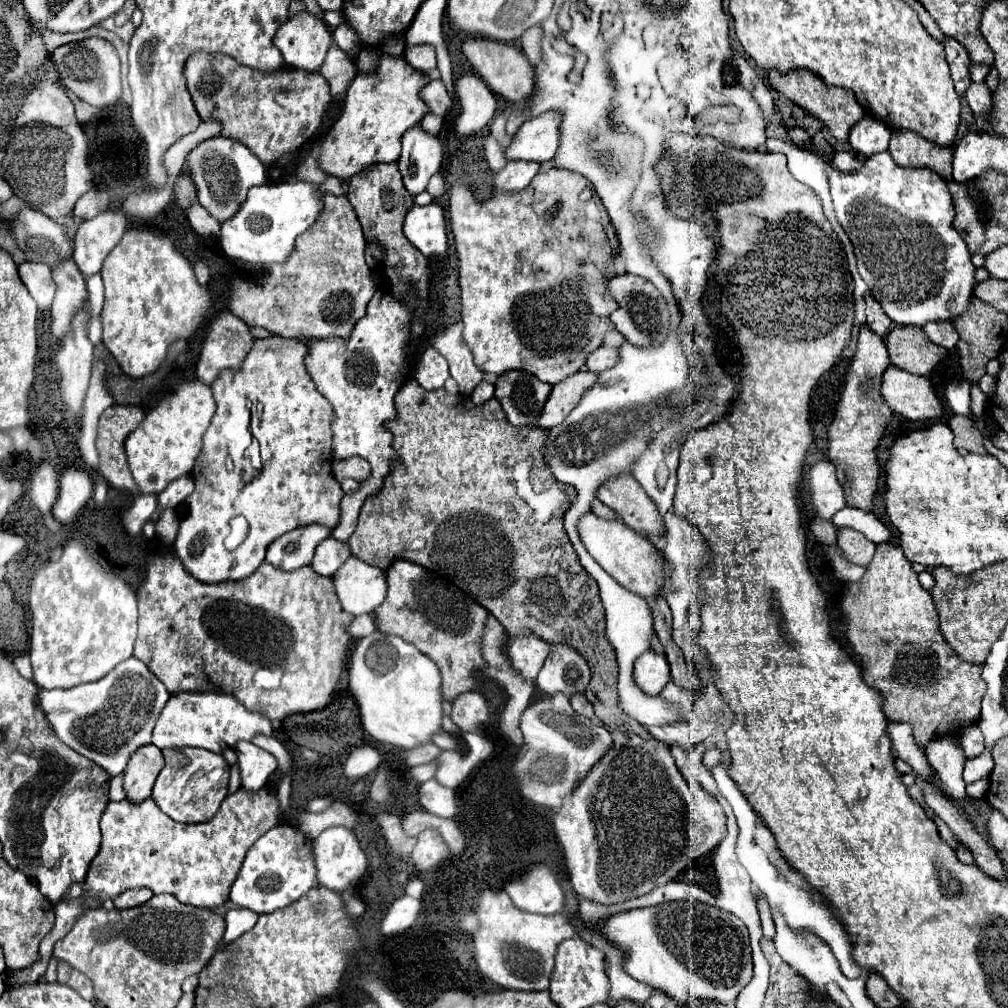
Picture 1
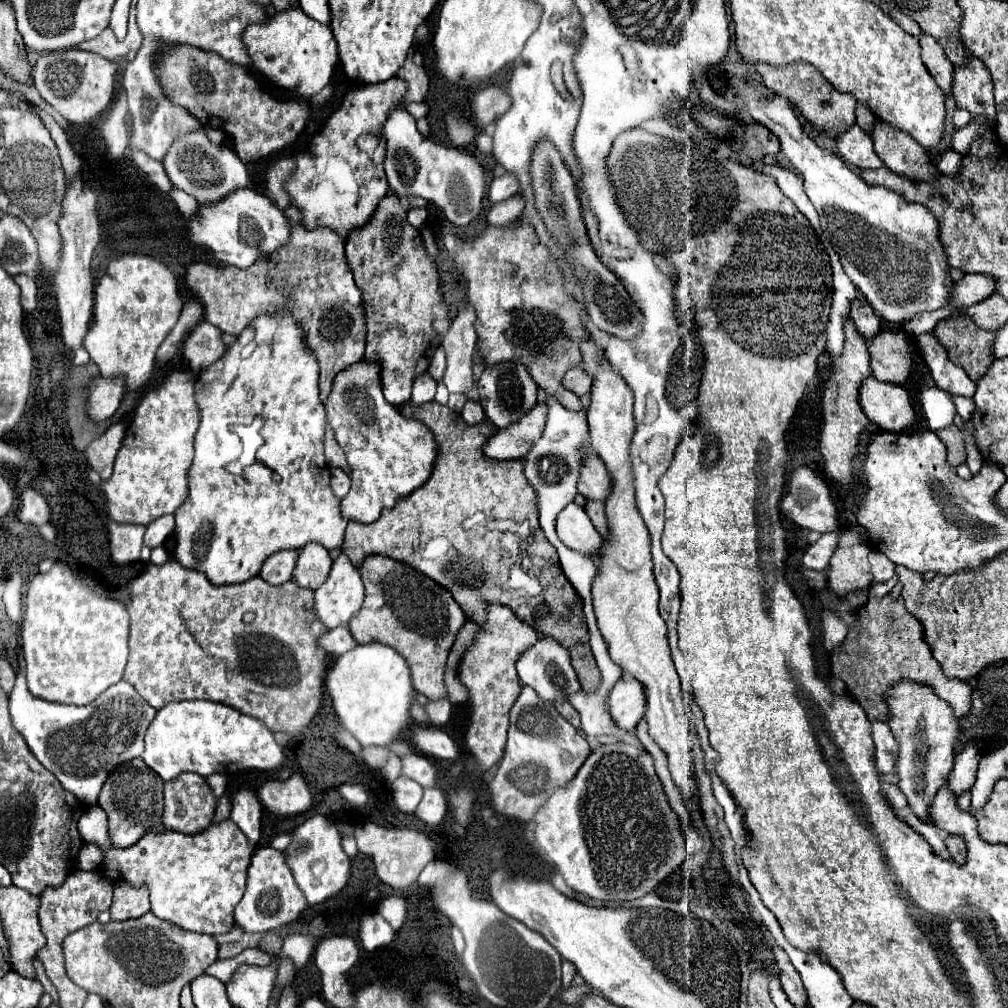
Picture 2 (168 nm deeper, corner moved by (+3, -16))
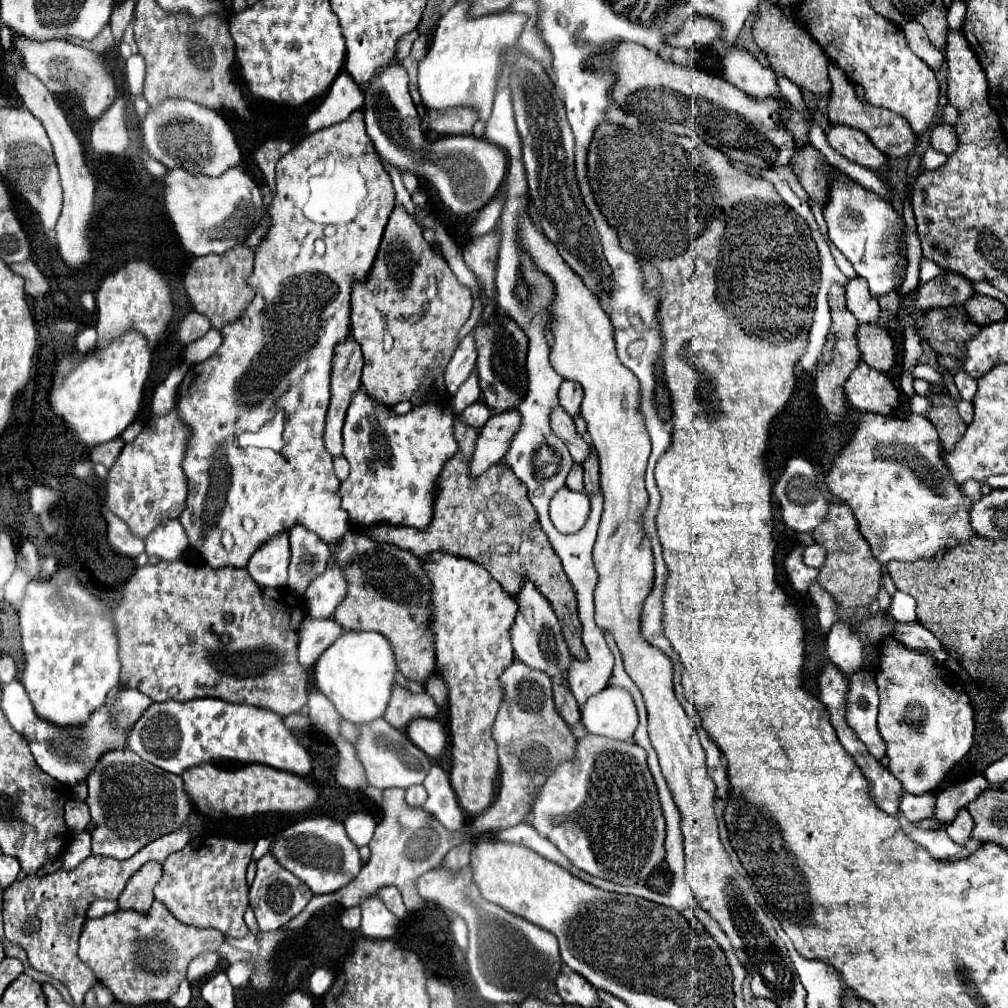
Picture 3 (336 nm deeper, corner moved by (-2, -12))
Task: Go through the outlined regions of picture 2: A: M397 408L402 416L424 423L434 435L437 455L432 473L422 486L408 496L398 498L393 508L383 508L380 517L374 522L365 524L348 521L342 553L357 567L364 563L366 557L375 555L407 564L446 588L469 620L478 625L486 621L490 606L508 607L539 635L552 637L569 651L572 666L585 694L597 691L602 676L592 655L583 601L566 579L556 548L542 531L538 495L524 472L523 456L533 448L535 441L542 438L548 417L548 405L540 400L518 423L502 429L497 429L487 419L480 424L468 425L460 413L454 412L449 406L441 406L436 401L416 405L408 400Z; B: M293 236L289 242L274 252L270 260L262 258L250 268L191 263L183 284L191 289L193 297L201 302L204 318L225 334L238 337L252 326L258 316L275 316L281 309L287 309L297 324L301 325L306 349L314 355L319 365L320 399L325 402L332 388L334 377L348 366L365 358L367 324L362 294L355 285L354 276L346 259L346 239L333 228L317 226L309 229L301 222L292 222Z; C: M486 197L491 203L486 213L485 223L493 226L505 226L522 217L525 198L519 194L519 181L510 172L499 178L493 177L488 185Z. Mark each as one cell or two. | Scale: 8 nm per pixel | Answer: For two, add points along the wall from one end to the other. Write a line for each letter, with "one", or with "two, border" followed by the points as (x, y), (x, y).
A: two, border (497, 429), (485, 442), (482, 449), (483, 452), (495, 459), (522, 459)
B: one
C: two, border (518, 193), (514, 193), (491, 205)

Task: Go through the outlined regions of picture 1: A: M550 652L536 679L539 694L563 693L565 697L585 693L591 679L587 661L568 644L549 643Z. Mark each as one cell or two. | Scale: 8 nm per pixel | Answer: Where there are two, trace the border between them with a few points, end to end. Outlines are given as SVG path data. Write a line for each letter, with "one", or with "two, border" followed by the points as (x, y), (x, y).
A: one

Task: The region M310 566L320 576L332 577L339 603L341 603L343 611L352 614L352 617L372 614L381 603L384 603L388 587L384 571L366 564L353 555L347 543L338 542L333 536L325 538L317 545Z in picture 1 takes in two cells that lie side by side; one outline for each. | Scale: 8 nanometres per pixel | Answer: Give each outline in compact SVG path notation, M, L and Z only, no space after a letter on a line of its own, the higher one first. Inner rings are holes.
M329 536L317 545L310 566L320 576L332 577L349 559L350 554L351 549L347 543L338 542L333 536Z
M353 553L332 579L343 611L352 617L372 614L384 603L388 587L384 571L366 564Z

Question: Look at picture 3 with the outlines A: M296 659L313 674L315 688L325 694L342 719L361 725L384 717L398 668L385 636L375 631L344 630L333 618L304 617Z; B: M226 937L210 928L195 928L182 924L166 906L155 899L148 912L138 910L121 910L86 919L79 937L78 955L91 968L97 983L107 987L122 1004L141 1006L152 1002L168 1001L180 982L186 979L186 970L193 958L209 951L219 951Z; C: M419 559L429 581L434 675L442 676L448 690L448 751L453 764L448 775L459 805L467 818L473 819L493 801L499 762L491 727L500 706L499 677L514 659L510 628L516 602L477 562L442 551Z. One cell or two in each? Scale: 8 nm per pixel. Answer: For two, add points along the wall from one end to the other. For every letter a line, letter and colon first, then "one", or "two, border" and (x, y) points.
A: two, border (343, 629), (319, 654), (311, 665), (310, 670)
B: one
C: one

